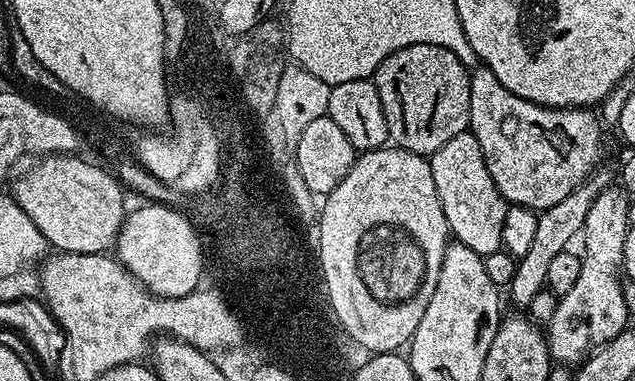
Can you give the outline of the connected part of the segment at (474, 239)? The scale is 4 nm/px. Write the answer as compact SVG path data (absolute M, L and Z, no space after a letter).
M469 129L456 133L452 141L447 141L429 156L432 181L436 181L436 193L444 209L446 223L451 236L457 242L468 245L472 253L487 256L503 250L502 230L504 213L507 209L506 198L496 189L488 165L484 165L484 153L480 153L480 141Z

